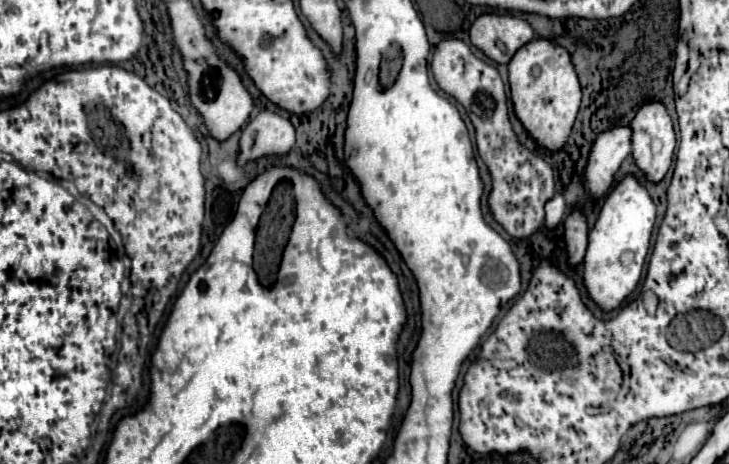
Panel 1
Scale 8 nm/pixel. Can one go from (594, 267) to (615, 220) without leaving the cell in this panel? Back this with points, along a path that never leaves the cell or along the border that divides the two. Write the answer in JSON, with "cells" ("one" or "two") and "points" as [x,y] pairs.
{"cells":"one","points":[[597,256]]}

